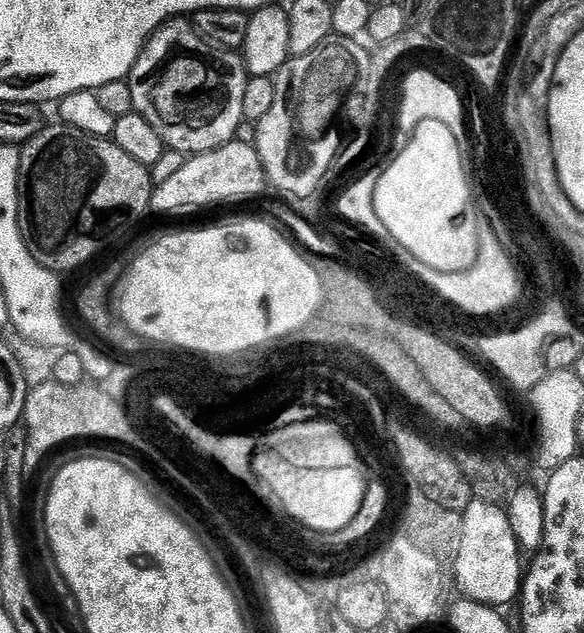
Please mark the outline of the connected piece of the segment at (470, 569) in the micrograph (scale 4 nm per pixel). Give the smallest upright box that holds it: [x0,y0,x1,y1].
[454,500,524,607]

